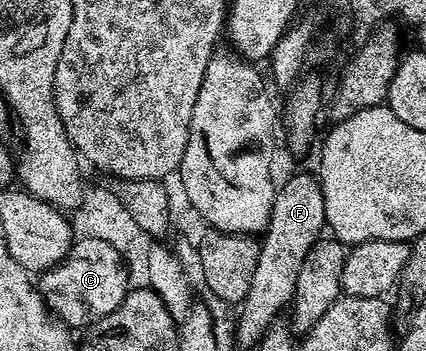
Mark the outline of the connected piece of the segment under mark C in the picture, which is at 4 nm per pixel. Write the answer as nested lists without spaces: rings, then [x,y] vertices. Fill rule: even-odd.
[[[77,237],[67,256],[39,277],[39,288],[53,316],[64,325],[88,327],[111,315],[131,288],[128,271],[119,251],[102,239]]]

